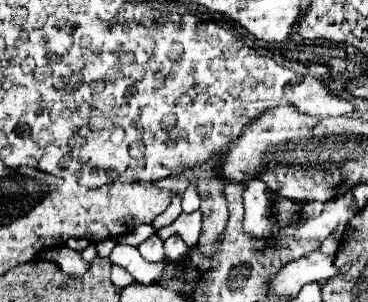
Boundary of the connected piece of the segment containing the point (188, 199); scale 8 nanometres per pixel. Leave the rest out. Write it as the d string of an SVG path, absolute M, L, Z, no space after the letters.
M191 185L185 193L183 193L183 213L193 213L199 209L199 195L195 185Z

